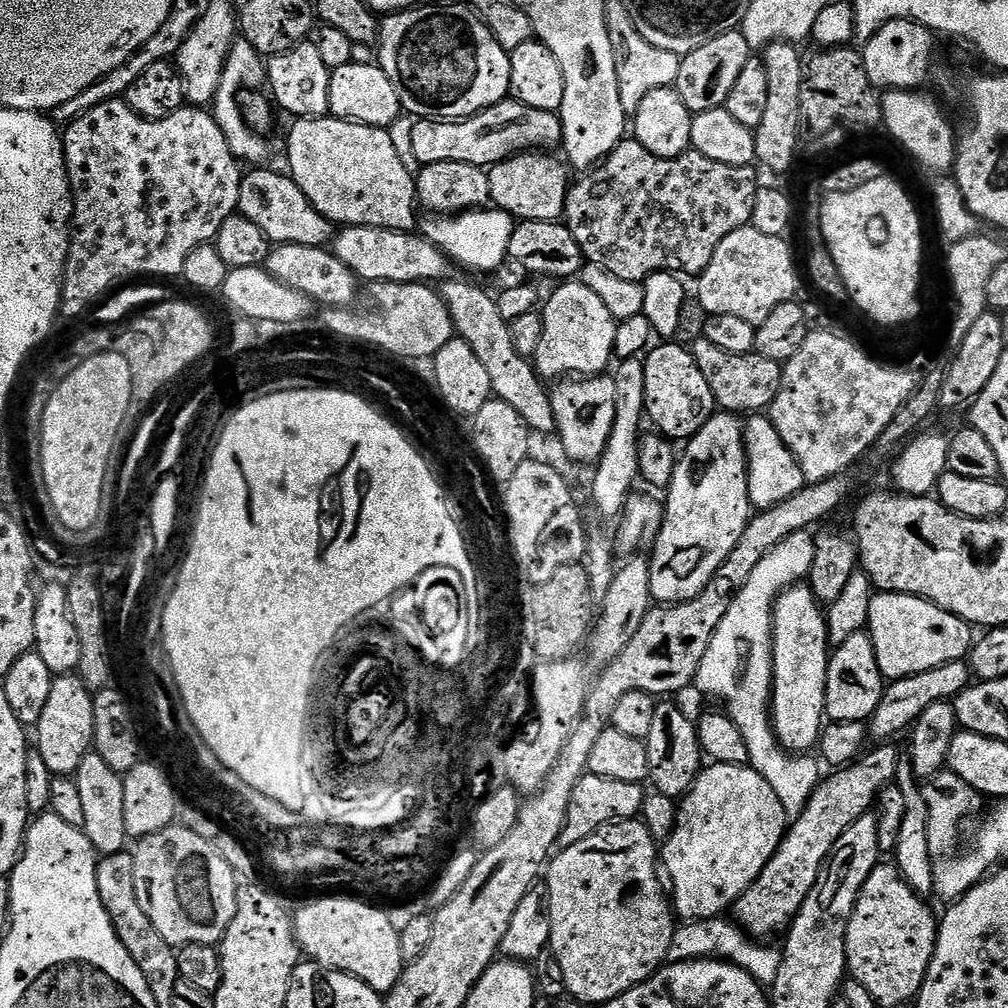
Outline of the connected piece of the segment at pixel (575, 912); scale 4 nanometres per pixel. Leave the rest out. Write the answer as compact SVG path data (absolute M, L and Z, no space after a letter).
M635 819L607 824L590 834L590 838L582 838L582 842L574 842L574 846L569 848L560 848L547 865L546 880L547 876L548 943L550 952L556 955L564 988L568 991L565 993L571 999L582 1006L603 1006L660 971L668 960L668 951L678 924L674 919L669 893L658 871L658 841L644 823Z

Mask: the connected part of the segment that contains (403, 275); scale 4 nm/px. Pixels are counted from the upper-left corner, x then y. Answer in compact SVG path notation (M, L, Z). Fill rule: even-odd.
M349 225L335 235L332 251L361 281L368 280L372 284L382 281L434 284L436 280L444 282L451 279L455 273L453 270L456 270L453 261L439 247L414 232Z

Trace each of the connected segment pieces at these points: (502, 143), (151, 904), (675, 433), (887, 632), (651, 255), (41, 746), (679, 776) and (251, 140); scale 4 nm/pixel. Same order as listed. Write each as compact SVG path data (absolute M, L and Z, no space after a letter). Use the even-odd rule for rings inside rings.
M505 98L500 103L484 109L483 112L469 116L467 120L422 120L413 123L414 130L414 158L418 158L420 165L434 162L466 162L479 168L489 166L517 156L520 152L535 152L537 150L556 150L561 147L564 138L564 127L559 115L546 110L534 110L534 106L519 104L515 98Z
M173 826L158 834L150 834L139 841L137 848L131 849L134 858L134 891L146 918L154 922L154 930L166 938L166 942L179 950L187 944L219 945L223 940L230 922L236 913L236 872L222 858L222 854L206 838L198 838L194 830Z
M683 343L658 344L643 357L646 370L644 410L647 419L656 423L657 433L672 442L687 442L698 435L702 426L706 426L706 422L712 419L717 411L716 399L714 394L710 394L710 386L706 386L706 378L702 378L702 370L698 370L698 362L694 362L691 351Z
M877 591L873 595L866 631L874 642L878 670L888 682L964 660L974 643L973 625L921 596L907 596L904 592Z
M625 138L603 162L585 171L581 175L584 177L569 187L562 220L570 234L574 234L574 242L578 242L585 261L596 263L616 278L634 284L656 272L696 278L710 266L710 258L714 258L714 250L722 246L726 234L751 225L758 187L754 169L726 166L694 150L674 158L658 158L635 138Z
M57 675L50 686L50 699L42 710L42 718L34 725L34 748L42 754L42 762L56 776L72 776L82 758L94 748L93 693L81 682L79 675Z
M672 702L657 703L654 722L644 745L650 758L648 780L656 787L653 789L661 796L679 801L692 789L693 782L702 771L702 749L693 717L688 717L678 705L668 703Z
M242 38L237 39L236 45L230 50L226 66L222 70L222 82L218 86L218 94L210 111L216 117L218 126L222 126L222 134L226 134L226 142L230 142L230 150L236 155L237 160L248 166L260 166L267 161L264 159L268 156L268 144L264 141L267 139L246 122L240 99L245 89L249 86L260 86L256 84L263 85L265 80L266 64L258 54L258 50L254 50L250 42Z

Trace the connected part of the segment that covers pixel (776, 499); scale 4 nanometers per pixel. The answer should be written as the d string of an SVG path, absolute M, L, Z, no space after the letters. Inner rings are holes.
M752 414L744 424L744 449L748 455L748 497L756 512L765 512L788 498L798 494L806 483L802 470L790 454L786 442L782 442L778 430L774 430L771 415Z

